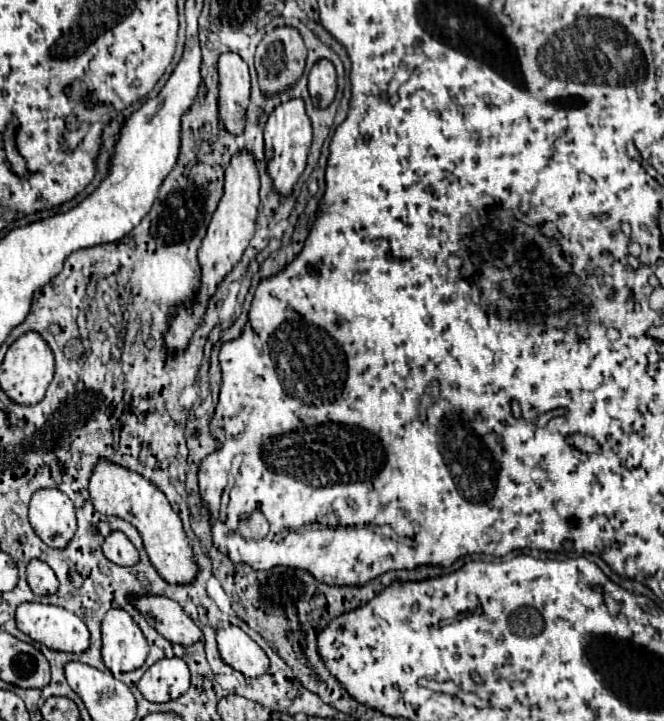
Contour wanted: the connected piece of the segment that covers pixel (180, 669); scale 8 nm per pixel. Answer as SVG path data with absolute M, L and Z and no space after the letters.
M161 659L153 663L139 679L137 689L147 701L165 703L177 699L189 689L189 667L183 659Z

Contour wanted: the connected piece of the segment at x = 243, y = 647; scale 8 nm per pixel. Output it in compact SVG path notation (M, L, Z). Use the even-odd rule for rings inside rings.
M235 625L217 629L217 645L221 659L247 677L259 677L269 669L265 651Z

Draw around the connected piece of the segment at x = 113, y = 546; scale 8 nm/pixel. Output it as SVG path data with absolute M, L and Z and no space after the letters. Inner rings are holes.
M111 531L107 537L105 537L105 543L103 543L103 553L107 555L109 561L117 563L117 565L123 565L123 567L129 567L129 565L135 565L139 561L139 553L135 549L135 545L127 539L125 533L121 531Z

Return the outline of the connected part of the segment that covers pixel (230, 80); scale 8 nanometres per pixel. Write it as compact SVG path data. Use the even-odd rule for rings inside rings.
M233 51L219 57L219 115L227 131L243 131L245 109L249 103L249 67Z

